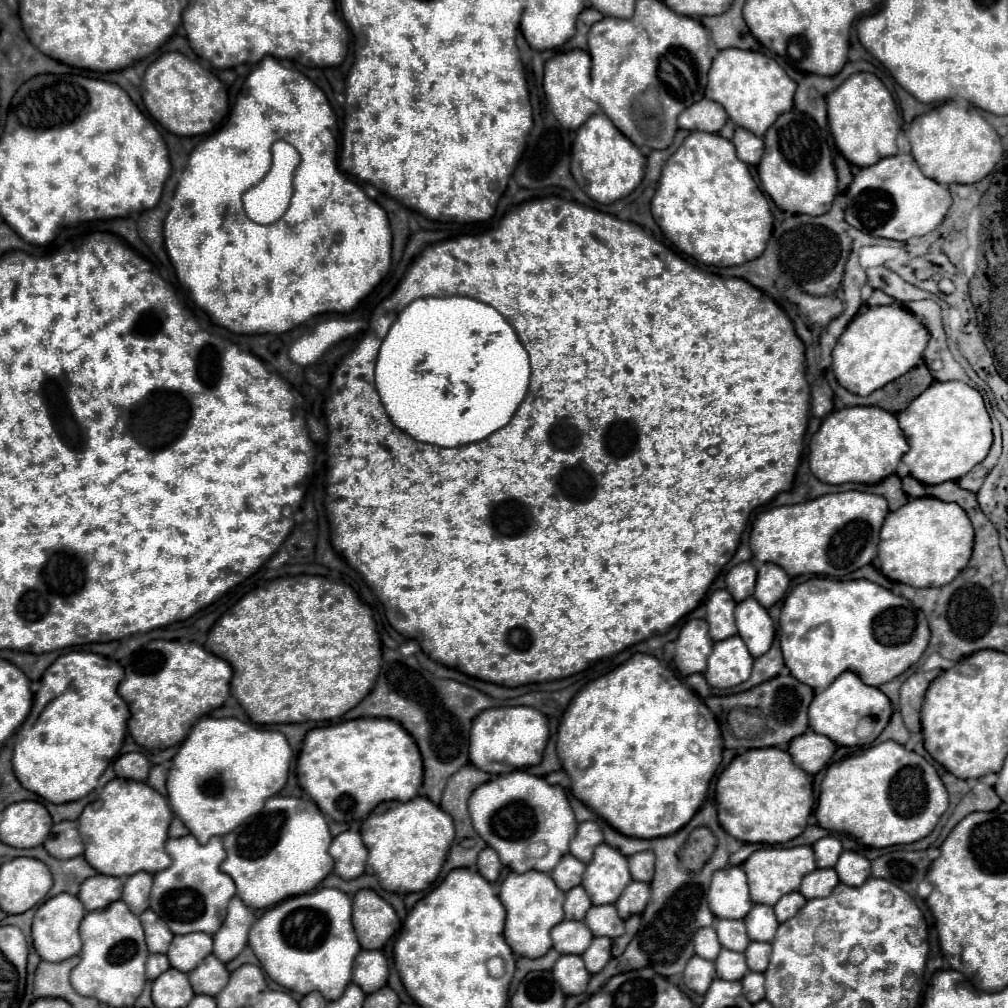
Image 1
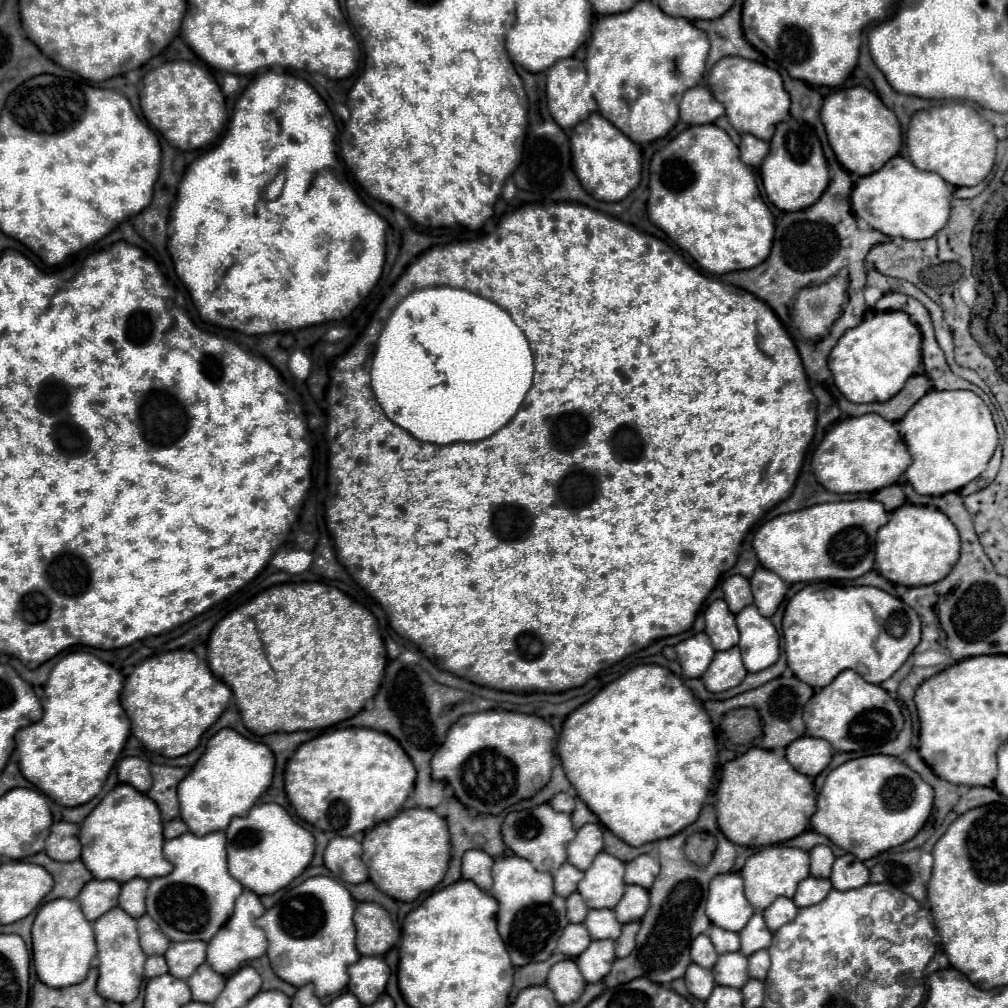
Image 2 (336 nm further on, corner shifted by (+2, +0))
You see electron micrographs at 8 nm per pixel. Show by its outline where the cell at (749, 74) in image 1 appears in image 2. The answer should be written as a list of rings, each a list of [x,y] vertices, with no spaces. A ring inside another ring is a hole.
[[[740,57],[720,59],[720,63],[712,67],[712,81],[708,73],[706,85],[712,91],[714,99],[718,99],[726,107],[726,117],[738,133],[750,133],[764,141],[772,139],[776,123],[780,123],[790,109],[790,97],[782,85],[780,73],[750,59]]]

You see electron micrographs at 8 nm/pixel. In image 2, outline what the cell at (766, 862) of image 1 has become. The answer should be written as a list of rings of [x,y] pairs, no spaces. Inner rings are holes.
[[[784,845],[764,847],[762,851],[748,857],[746,865],[740,871],[740,875],[744,879],[746,899],[752,903],[752,907],[766,909],[776,897],[792,897],[796,893],[798,883],[810,875],[808,869],[810,869],[810,859],[808,859],[806,851],[794,849],[794,847],[784,847]]]

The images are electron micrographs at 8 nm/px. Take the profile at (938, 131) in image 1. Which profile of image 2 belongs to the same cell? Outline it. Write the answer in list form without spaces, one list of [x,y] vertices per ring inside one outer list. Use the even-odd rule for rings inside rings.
[[[946,103],[916,111],[906,133],[906,143],[910,159],[918,169],[938,173],[954,187],[974,187],[992,171],[998,139],[992,123],[978,115],[972,105]]]

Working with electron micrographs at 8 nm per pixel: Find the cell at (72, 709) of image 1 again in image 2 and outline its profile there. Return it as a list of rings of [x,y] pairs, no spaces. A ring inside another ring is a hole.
[[[86,651],[66,653],[44,687],[44,717],[16,733],[17,764],[22,775],[62,807],[78,807],[94,799],[124,743],[130,721],[120,705],[124,675]]]

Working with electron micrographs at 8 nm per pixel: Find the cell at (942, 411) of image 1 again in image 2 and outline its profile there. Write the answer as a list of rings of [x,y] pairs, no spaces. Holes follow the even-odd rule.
[[[928,391],[918,403],[910,407],[904,419],[898,421],[898,433],[902,435],[914,459],[906,471],[906,480],[918,495],[946,495],[950,491],[960,491],[970,481],[982,477],[998,445],[998,433],[994,427],[992,413],[988,405],[972,391]]]

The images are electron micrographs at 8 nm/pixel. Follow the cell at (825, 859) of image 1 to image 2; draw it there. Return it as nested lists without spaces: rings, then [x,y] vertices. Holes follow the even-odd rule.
[[[816,845],[816,847],[810,851],[810,875],[812,875],[812,877],[828,879],[828,877],[830,877],[832,863],[834,863],[834,853],[830,851],[830,847],[826,847],[826,845]]]

